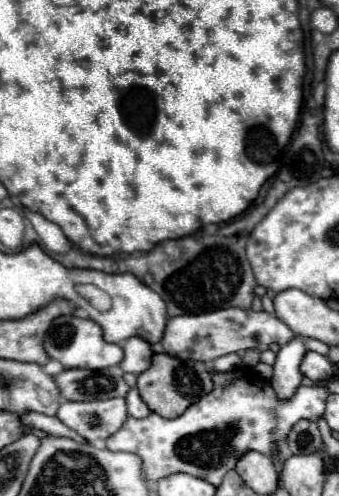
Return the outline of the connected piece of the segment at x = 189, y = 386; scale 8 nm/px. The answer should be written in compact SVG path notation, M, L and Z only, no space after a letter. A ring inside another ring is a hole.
M162 353L162 355L154 355L150 369L138 375L136 387L140 391L142 401L148 405L150 411L158 413L160 417L174 419L174 417L180 417L188 409L188 405L192 405L194 401L198 401L212 389L212 379L210 379L210 373L206 371L204 363L180 361L176 357Z

